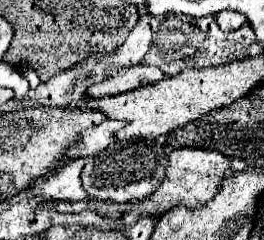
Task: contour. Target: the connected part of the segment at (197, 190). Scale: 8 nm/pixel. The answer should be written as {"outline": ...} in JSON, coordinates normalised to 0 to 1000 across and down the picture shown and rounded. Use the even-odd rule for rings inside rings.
{"outline":[[[761,617],[659,625],[636,650],[621,750],[598,775],[598,792],[583,808],[568,808],[553,833],[523,842],[492,875],[492,933],[508,933],[530,900],[553,900],[553,892],[606,900],[629,875],[659,867],[659,858],[682,858],[682,850],[697,850],[697,858],[758,858],[758,850],[780,850],[795,833],[795,817],[826,800],[833,750],[856,725],[871,725],[871,658],[833,650],[826,633],[765,625]]]}

